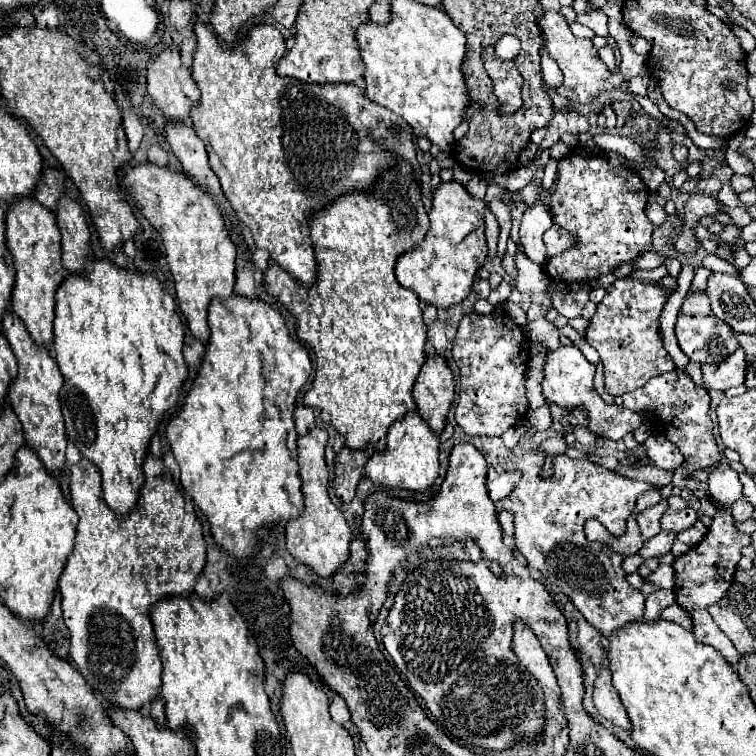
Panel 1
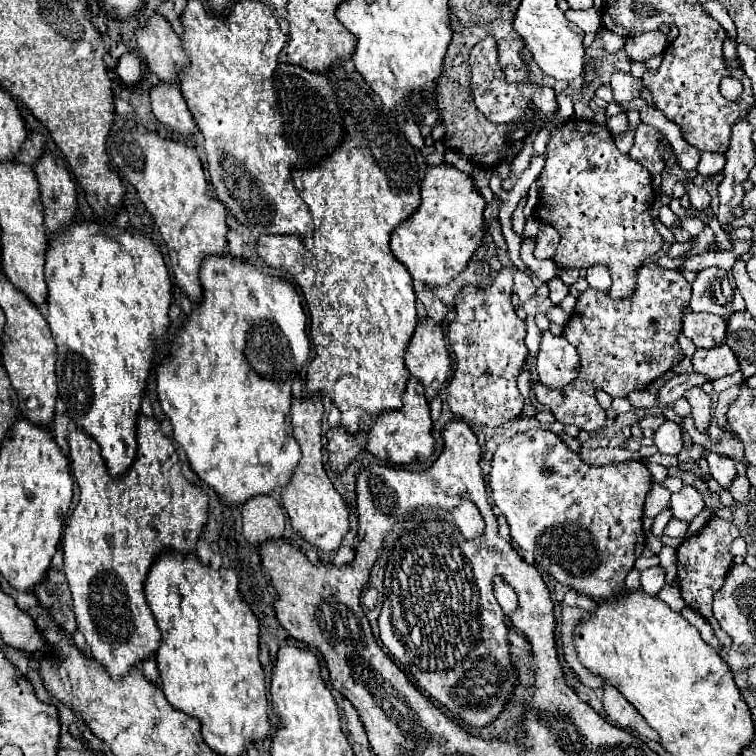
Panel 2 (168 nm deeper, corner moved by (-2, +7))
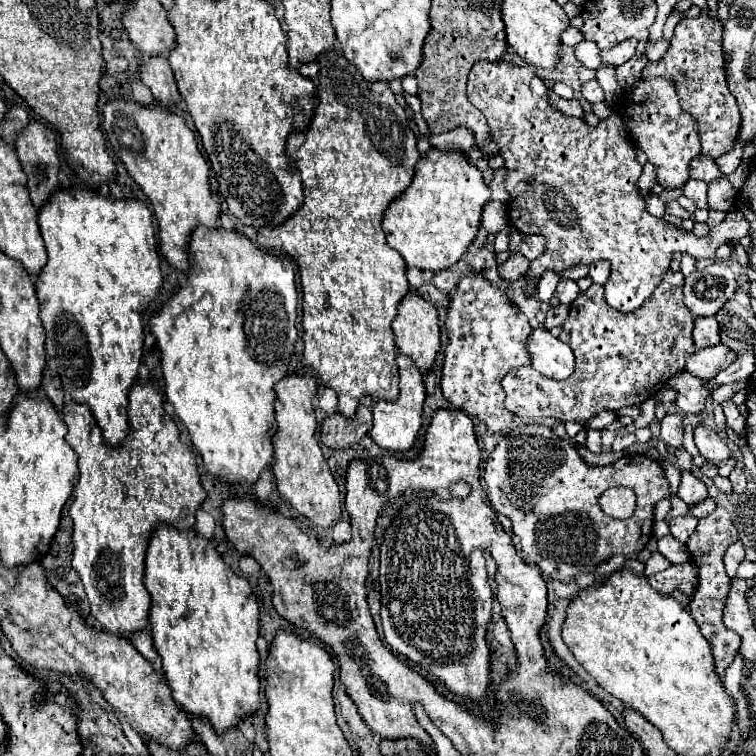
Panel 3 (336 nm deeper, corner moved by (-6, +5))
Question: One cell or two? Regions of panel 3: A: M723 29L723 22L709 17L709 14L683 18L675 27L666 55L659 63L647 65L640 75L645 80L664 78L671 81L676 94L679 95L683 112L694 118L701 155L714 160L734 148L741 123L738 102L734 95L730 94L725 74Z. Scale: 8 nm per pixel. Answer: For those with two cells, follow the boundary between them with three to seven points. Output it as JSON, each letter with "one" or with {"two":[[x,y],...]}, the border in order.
{"A":"one"}

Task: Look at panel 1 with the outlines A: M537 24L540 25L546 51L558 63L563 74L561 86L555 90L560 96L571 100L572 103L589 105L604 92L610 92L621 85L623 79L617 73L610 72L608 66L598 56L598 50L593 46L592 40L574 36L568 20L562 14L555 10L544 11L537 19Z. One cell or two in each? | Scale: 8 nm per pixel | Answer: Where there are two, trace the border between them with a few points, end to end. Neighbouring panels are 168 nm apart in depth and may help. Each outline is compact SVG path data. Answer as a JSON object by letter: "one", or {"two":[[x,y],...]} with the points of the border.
{"A":"one"}

